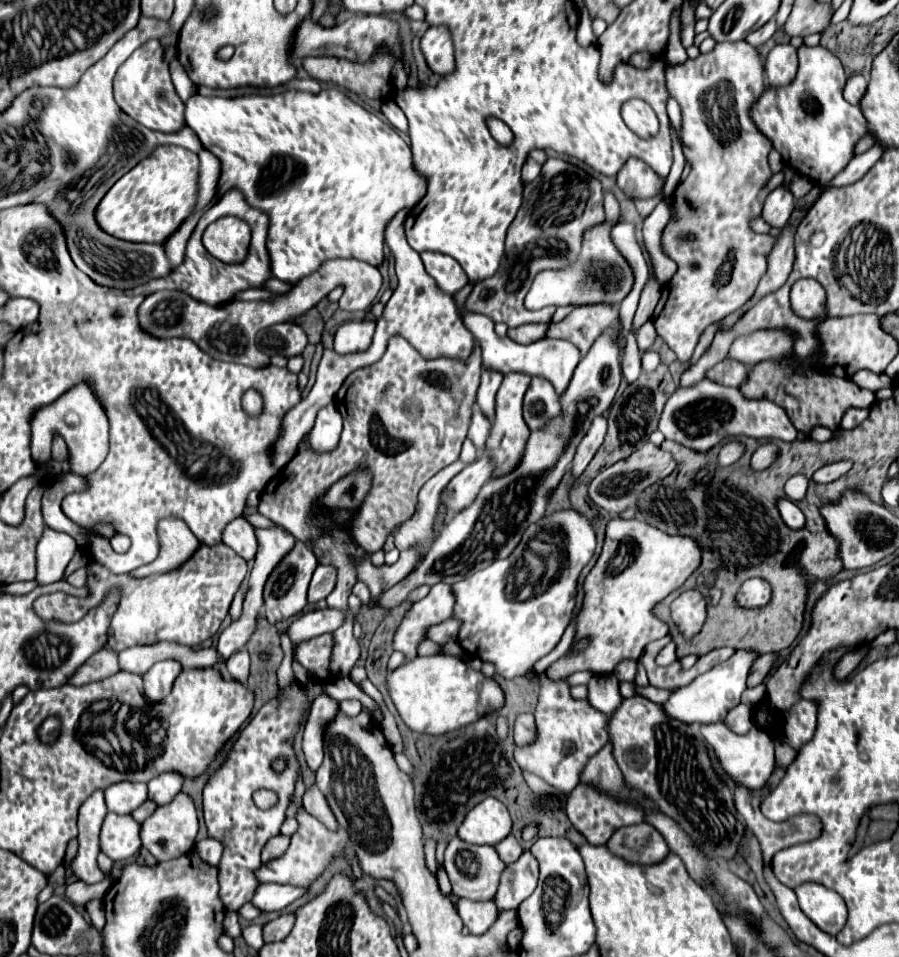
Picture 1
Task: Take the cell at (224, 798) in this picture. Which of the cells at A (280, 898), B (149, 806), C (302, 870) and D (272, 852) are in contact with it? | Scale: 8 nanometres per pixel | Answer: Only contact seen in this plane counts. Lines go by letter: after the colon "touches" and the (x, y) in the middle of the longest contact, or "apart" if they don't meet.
A: touches (253, 891)
B: apart
C: touches (254, 874)
D: touches (264, 846)

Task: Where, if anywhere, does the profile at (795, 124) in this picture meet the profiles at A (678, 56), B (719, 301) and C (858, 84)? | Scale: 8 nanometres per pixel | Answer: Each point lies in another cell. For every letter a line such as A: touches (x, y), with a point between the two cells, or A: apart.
A: apart
B: touches (756, 124)
C: touches (844, 96)

